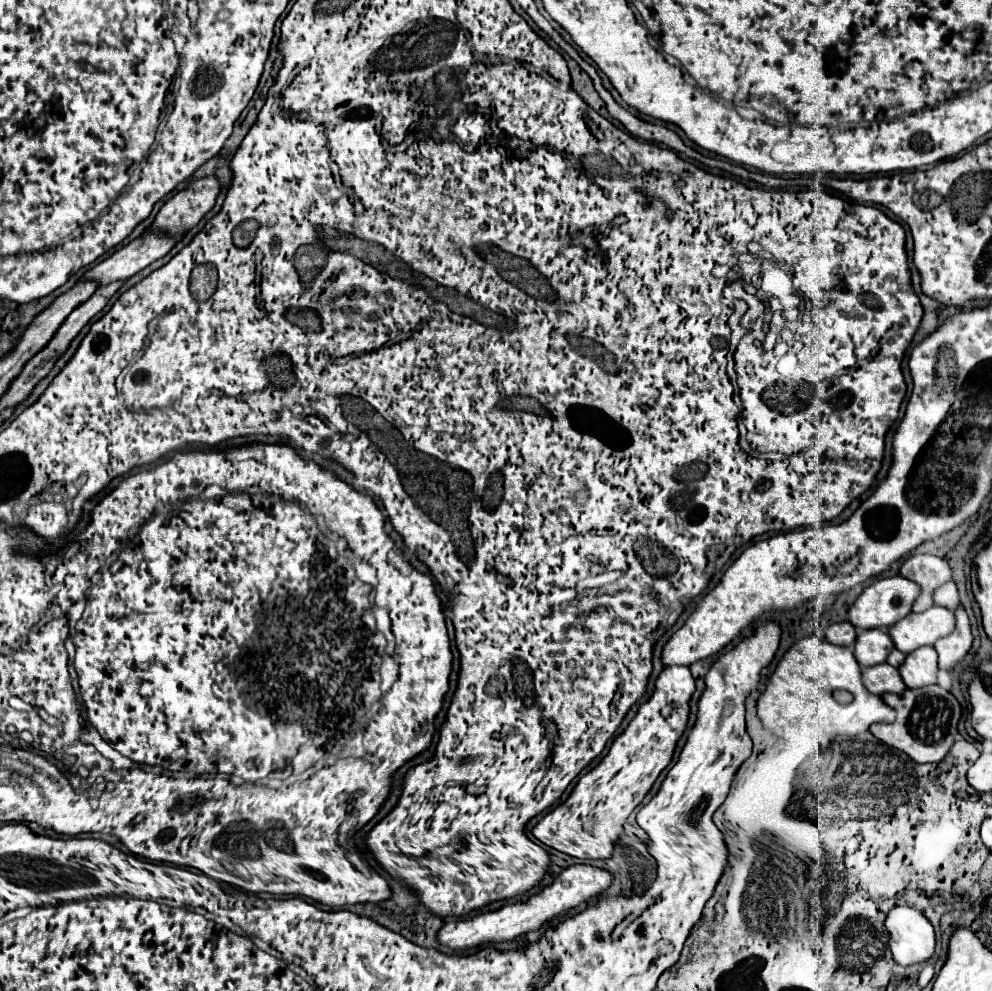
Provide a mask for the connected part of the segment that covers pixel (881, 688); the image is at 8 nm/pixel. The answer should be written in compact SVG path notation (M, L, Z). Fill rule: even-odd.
M886 662L872 666L872 668L864 668L862 670L862 682L872 694L878 694L878 696L882 696L884 692L900 694L906 690L898 670Z

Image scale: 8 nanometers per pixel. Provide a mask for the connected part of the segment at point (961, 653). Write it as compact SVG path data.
M958 608L956 612L956 628L952 634L940 638L934 648L938 652L938 666L940 670L952 672L958 662L964 660L972 646L972 632L970 632L970 622L964 612L964 608Z

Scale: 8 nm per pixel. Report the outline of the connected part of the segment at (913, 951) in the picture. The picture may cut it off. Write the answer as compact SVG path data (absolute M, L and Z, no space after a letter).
M894 908L886 918L890 932L890 950L900 966L916 966L928 962L936 952L936 936L926 916L914 908Z

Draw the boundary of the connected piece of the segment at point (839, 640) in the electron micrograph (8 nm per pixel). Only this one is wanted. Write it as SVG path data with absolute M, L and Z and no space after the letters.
M850 622L832 624L824 630L824 638L836 646L852 646L852 642L856 642L856 636L856 628Z

